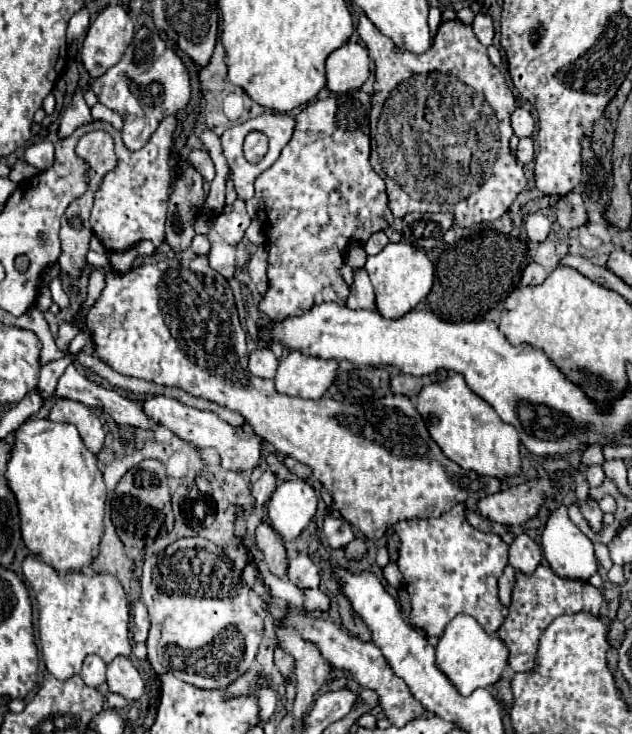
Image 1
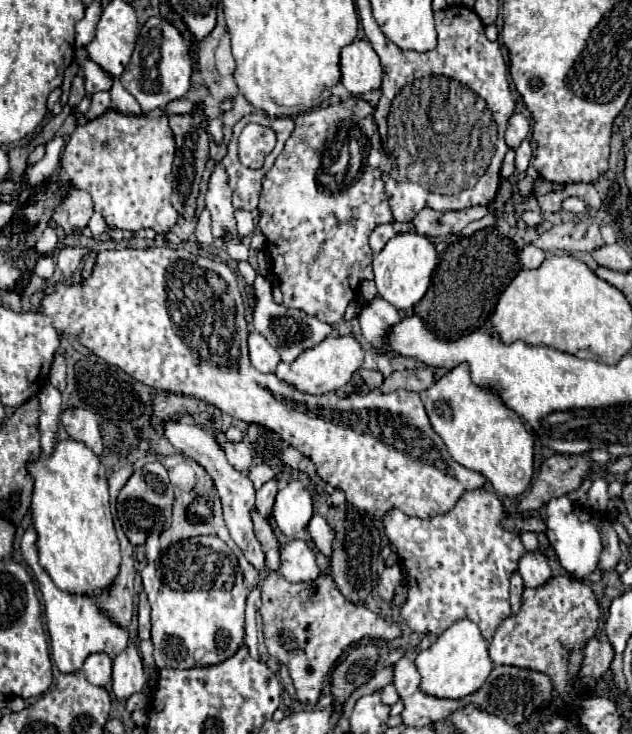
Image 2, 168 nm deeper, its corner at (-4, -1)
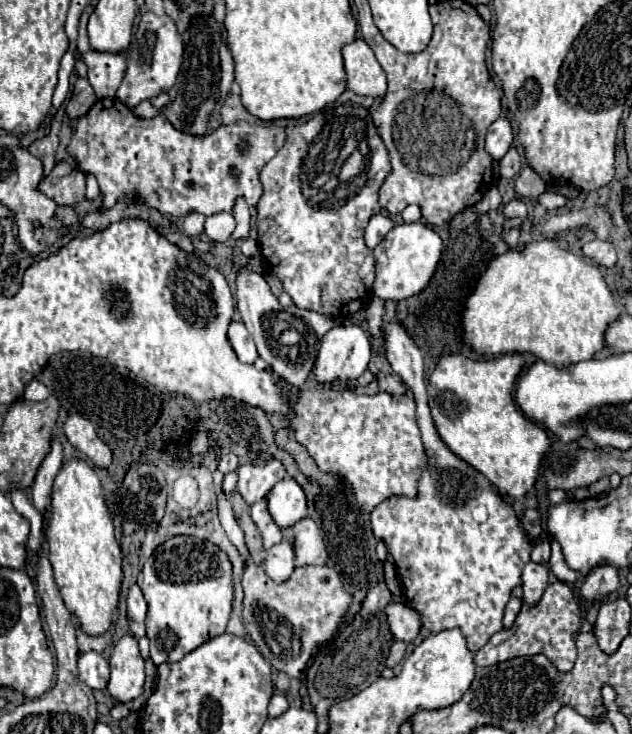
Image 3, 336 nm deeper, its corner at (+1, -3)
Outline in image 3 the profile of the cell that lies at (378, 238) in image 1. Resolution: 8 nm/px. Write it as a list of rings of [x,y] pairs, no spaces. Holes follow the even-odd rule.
[[[375,214],[375,216],[369,220],[367,228],[365,228],[365,244],[373,250],[373,248],[387,236],[387,232],[389,232],[393,226],[395,226],[395,224],[393,224],[393,220],[391,220],[387,214]]]

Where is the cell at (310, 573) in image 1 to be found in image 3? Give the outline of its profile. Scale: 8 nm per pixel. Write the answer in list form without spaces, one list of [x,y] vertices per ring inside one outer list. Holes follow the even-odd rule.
[[[285,540],[273,546],[263,560],[263,568],[265,568],[265,574],[273,582],[285,582],[295,568],[293,566],[293,546]]]

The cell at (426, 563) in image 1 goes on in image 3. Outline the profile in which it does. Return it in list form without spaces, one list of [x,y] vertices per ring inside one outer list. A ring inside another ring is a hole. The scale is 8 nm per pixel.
[[[397,322],[385,324],[385,342],[387,342],[387,352],[385,352],[387,362],[401,376],[405,386],[415,396],[417,424],[423,436],[427,464],[417,482],[417,496],[415,498],[391,496],[383,500],[371,512],[371,530],[375,538],[385,540],[389,544],[389,552],[405,584],[405,598],[409,606],[421,610],[423,628],[427,628],[429,632],[459,628],[467,640],[467,648],[471,652],[477,652],[481,646],[487,644],[487,640],[495,632],[503,630],[503,610],[505,604],[509,602],[513,588],[521,584],[521,570],[529,560],[529,554],[533,550],[533,540],[527,536],[511,504],[507,504],[493,490],[491,482],[473,466],[469,466],[465,460],[461,460],[455,452],[451,452],[447,444],[439,438],[427,404],[423,356],[421,350],[415,346],[415,342],[407,336],[403,326]]]

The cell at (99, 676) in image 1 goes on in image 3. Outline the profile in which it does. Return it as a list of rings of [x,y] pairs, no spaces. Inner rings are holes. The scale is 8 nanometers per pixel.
[[[85,652],[79,656],[79,678],[93,690],[107,688],[109,662],[97,652]]]

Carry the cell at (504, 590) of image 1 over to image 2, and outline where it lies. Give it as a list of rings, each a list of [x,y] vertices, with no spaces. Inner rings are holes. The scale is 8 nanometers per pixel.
[[[518,572],[512,574],[510,578],[510,604],[512,604],[512,612],[516,614],[520,610],[520,596],[522,596],[524,584],[522,584],[522,576]]]

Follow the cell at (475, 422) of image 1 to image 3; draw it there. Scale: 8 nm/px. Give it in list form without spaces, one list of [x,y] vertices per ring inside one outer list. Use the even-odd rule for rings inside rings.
[[[463,354],[443,356],[429,376],[429,406],[441,440],[475,470],[485,474],[501,494],[525,496],[549,450],[545,428],[525,418],[513,398],[515,380],[525,360],[521,354],[505,354],[495,360],[471,360]]]

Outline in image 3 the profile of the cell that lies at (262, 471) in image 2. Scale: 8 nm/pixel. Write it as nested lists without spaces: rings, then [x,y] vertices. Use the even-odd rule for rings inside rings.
[[[269,462],[267,466],[253,466],[253,464],[245,464],[237,470],[239,474],[239,482],[237,482],[237,490],[241,492],[241,496],[245,498],[245,502],[251,506],[255,504],[259,498],[265,498],[267,492],[279,482],[283,480],[285,474],[285,466],[281,462]]]

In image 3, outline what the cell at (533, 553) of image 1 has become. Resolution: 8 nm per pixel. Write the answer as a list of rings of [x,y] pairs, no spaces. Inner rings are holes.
[[[529,562],[525,568],[523,568],[523,600],[529,604],[529,606],[535,606],[545,588],[549,586],[549,570],[543,566],[543,564],[535,564],[535,562]]]

